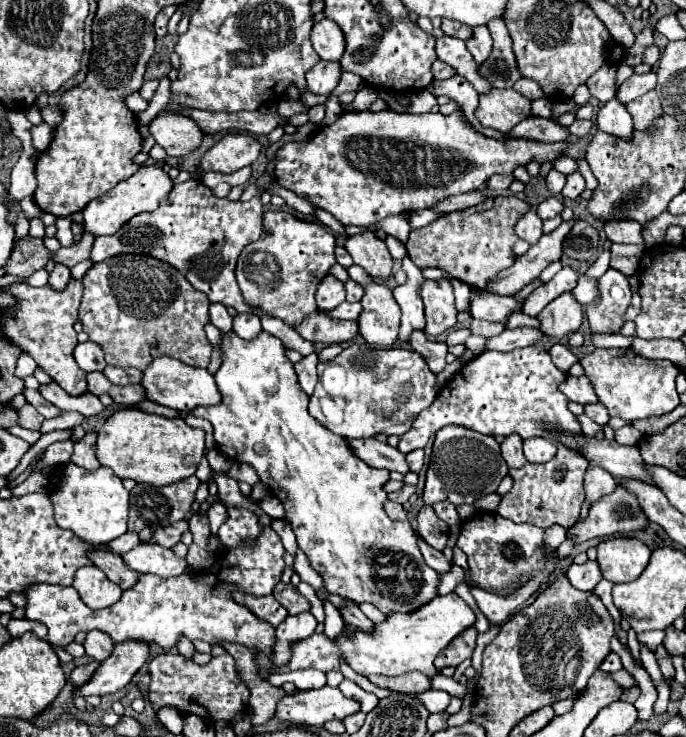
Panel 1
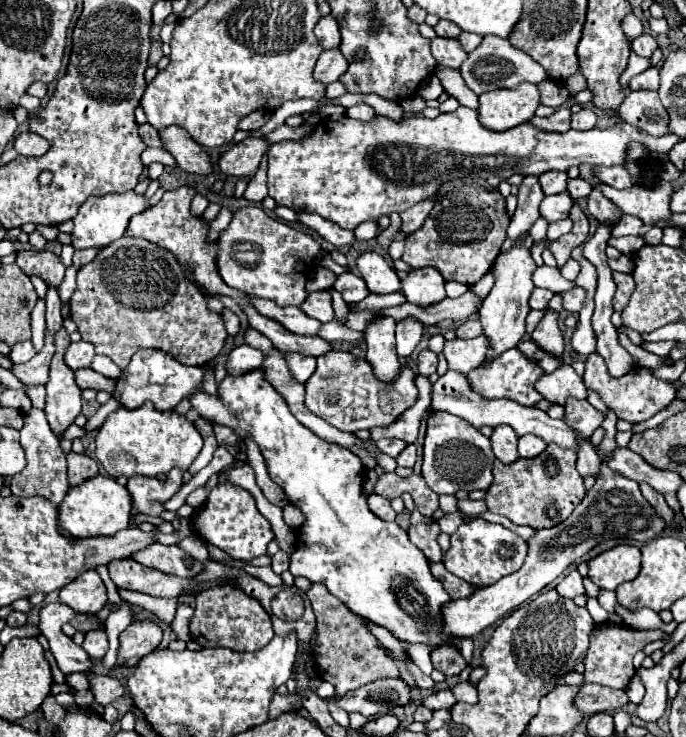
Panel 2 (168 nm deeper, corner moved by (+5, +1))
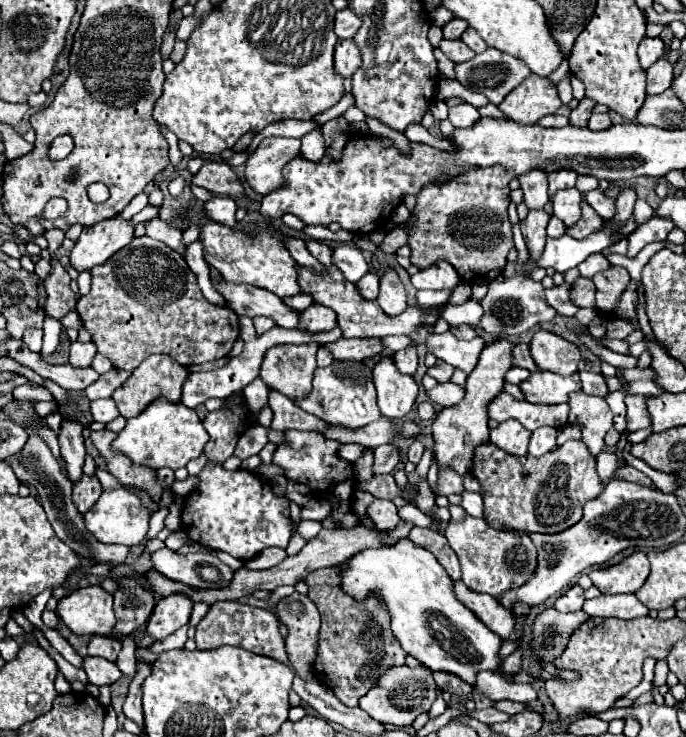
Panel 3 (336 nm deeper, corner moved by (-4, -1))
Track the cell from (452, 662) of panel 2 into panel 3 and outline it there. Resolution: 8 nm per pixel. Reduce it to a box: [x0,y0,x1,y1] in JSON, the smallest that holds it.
[433,672,473,696]

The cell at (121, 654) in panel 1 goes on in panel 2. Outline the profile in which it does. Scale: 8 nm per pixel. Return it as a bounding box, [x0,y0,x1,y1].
[118,620,162,662]

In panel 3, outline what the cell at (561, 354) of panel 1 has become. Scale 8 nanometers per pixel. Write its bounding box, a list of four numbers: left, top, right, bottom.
[513,344,539,372]

